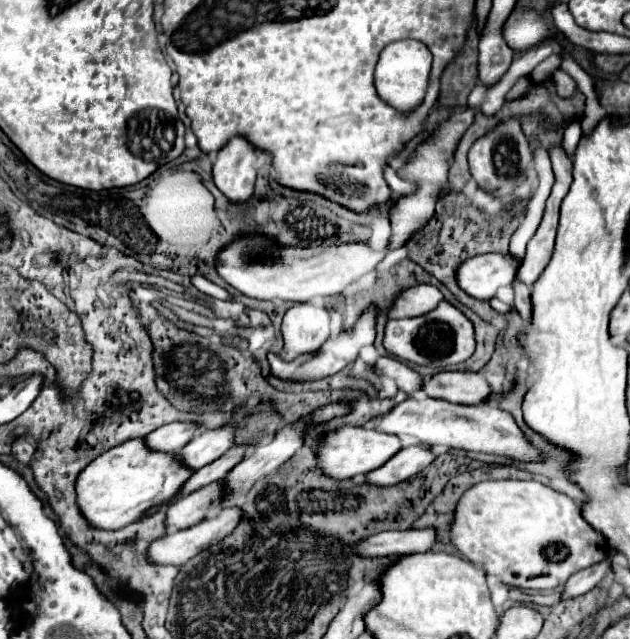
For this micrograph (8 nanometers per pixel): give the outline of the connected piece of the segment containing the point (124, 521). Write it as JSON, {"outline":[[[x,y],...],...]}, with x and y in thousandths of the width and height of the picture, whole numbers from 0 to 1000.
{"outline":[[[206,687],[152,715],[121,750],[124,790],[133,809],[159,828],[190,828],[222,815],[235,797],[263,793],[279,781],[279,765],[305,746],[305,734],[279,718],[279,709],[235,703],[232,690]]]}

